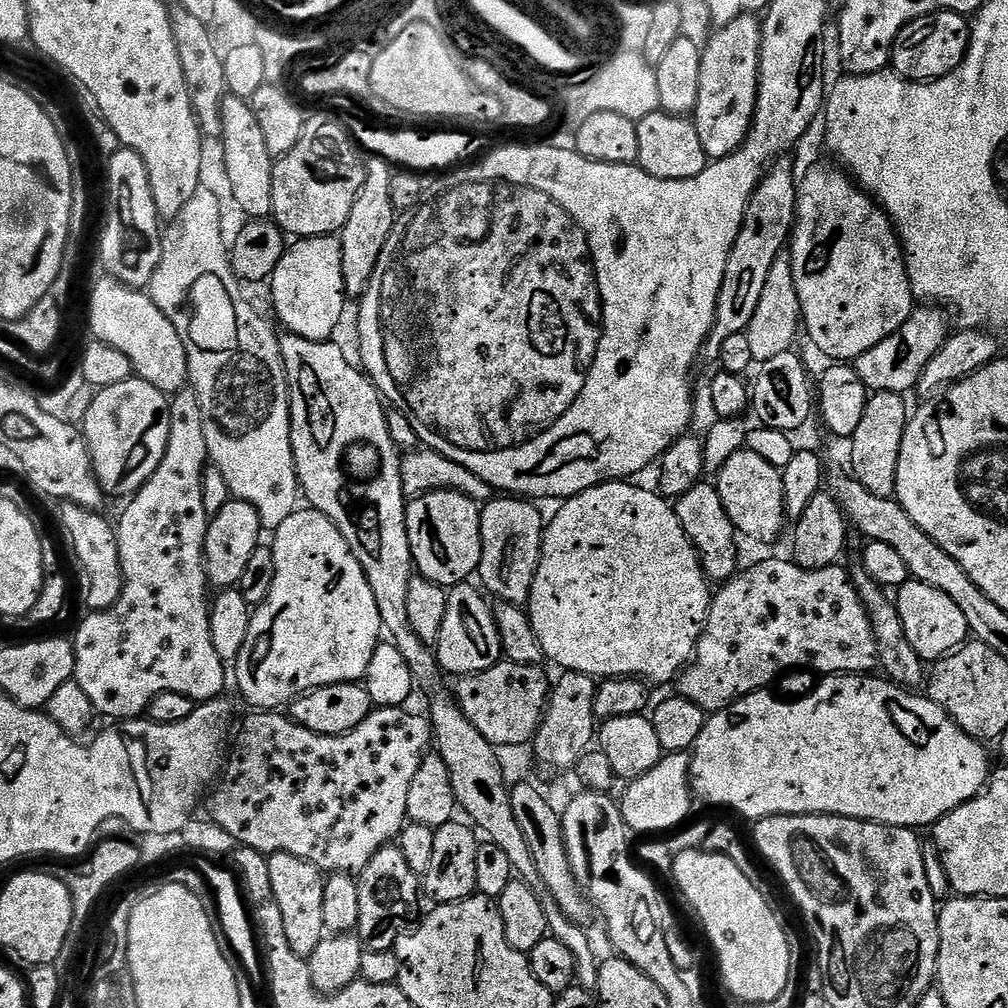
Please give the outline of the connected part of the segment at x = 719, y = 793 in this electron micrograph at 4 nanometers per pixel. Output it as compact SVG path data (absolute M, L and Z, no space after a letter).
M837 674L824 676L821 684L809 696L801 700L775 700L771 691L761 690L736 700L721 712L713 712L704 721L702 734L698 734L698 742L690 749L692 771L690 787L697 797L700 796L708 804L717 804L720 808L729 808L749 822L765 820L768 816L845 816L855 820L869 820L875 824L885 824L891 828L927 829L934 826L946 814L950 814L958 806L970 802L984 791L990 779L988 768L988 752L983 743L975 740L966 730L962 730L952 720L951 714L942 706L928 699L927 695L893 684L887 678L875 680L872 674Z

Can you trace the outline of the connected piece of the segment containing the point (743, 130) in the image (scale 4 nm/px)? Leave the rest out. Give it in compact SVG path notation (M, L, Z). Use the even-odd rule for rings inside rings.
M755 15L740 16L734 22L717 27L708 37L708 43L701 51L701 76L698 86L694 123L702 150L706 150L709 161L721 160L734 154L752 129L752 119L756 116L756 99L760 85L760 51L762 50L761 21Z

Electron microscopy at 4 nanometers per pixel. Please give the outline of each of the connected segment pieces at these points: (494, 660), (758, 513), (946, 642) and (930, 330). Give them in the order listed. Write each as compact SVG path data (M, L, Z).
M472 582L458 584L448 592L446 618L442 618L442 630L436 639L434 651L441 669L445 673L453 672L456 678L473 676L475 672L489 672L502 660L498 626L492 617L493 605L487 604L483 595L485 593Z
M741 450L736 452L720 468L714 483L720 492L722 506L726 506L726 514L741 537L749 536L752 540L776 540L779 538L780 531L783 530L784 524L786 525L781 469L775 468L770 462L766 462L765 458L760 458L756 453Z
M910 578L900 588L895 589L894 599L896 613L902 618L902 627L906 630L906 638L910 638L910 646L914 646L914 650L918 650L918 654L926 662L939 662L945 656L952 655L957 648L963 648L969 643L966 614L958 610L950 594L942 594L942 590Z
M936 306L913 307L910 318L902 322L902 326L890 338L878 342L866 354L862 354L854 361L854 367L858 378L868 388L869 393L874 392L899 392L908 394L915 389L922 378L922 370L926 370L930 358L938 354L945 340L950 335L948 320L943 316L945 313Z

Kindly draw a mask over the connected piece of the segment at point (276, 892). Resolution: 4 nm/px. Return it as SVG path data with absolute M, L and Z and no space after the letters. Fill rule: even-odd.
M276 852L268 857L270 866L270 886L272 900L282 914L282 930L286 934L286 942L290 942L290 950L294 954L307 957L318 950L324 941L325 931L322 922L322 890L325 873L318 866L306 862L302 858L294 858L294 854Z

